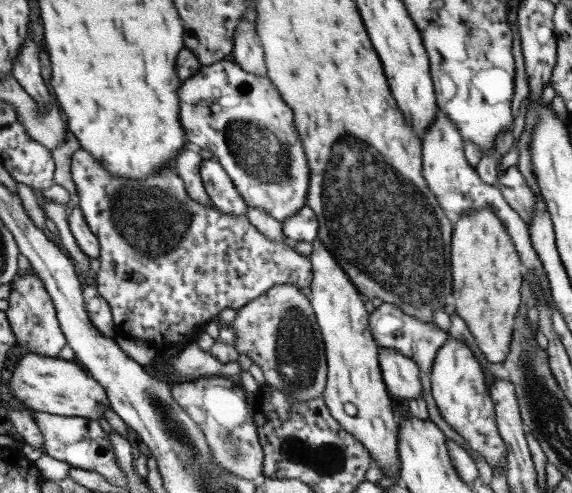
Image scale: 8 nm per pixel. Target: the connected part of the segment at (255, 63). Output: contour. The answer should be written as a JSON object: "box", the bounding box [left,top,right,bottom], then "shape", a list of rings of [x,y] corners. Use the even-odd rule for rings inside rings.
{"box":[234,18,268,76],"shape":[[[241,18],[234,35],[234,61],[249,73],[268,76],[264,47],[256,42],[256,37],[255,24]]]}

